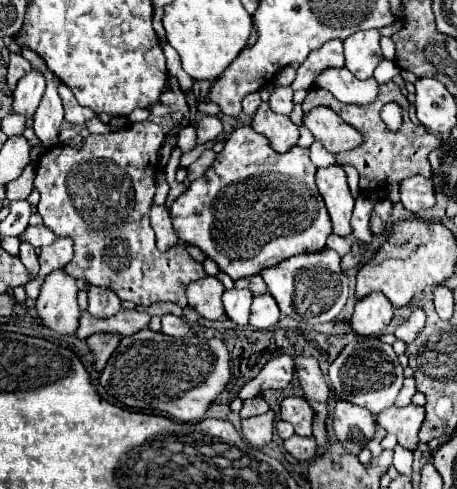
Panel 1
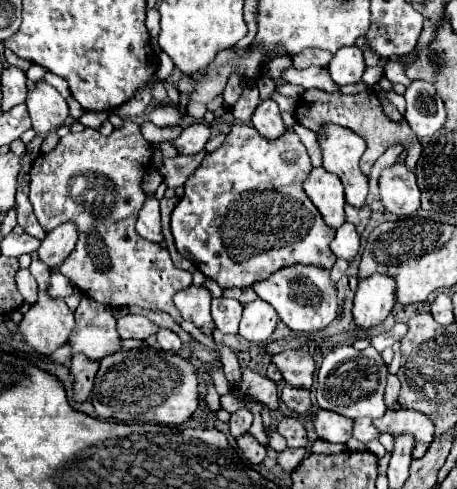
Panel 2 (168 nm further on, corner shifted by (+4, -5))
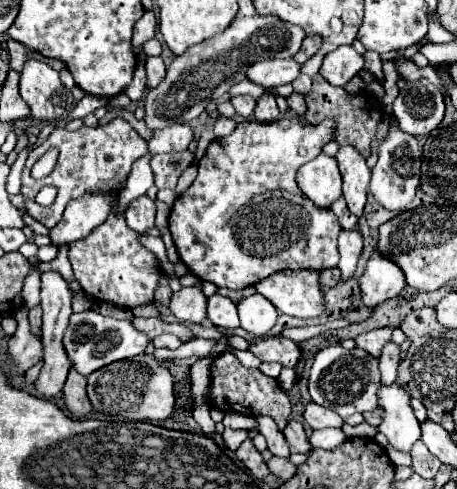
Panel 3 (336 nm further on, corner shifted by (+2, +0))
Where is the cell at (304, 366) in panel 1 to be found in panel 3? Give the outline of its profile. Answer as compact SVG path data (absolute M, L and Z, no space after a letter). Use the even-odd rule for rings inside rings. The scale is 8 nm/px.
M268 337L268 339L254 339L250 343L250 351L262 361L278 361L282 367L296 367L302 359L300 347L284 337Z

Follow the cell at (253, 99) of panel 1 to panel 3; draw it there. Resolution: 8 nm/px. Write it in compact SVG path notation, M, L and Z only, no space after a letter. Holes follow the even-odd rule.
M236 95L230 99L230 103L234 105L236 113L242 117L250 117L254 113L254 107L256 107L256 101L250 95Z

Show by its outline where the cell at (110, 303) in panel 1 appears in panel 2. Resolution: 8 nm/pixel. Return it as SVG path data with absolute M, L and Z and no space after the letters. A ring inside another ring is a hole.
M84 296L74 316L76 326L68 338L72 354L84 354L88 360L98 362L122 348L122 340L116 332L116 318L110 308Z

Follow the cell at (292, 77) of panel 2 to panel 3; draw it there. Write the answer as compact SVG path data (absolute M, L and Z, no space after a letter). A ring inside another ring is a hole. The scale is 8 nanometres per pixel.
M266 59L254 63L248 69L248 79L264 87L278 87L292 83L298 75L300 65L294 59Z

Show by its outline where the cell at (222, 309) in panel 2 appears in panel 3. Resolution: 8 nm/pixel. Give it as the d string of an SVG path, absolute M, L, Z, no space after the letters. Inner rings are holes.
M218 293L208 297L208 319L216 327L222 327L222 329L236 329L236 327L240 327L236 303L230 301L228 297L218 295Z

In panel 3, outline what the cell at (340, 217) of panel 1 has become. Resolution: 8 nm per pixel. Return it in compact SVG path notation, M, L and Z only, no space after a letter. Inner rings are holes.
M324 153L302 165L296 181L300 191L320 209L330 209L330 205L342 197L342 177L336 159Z

